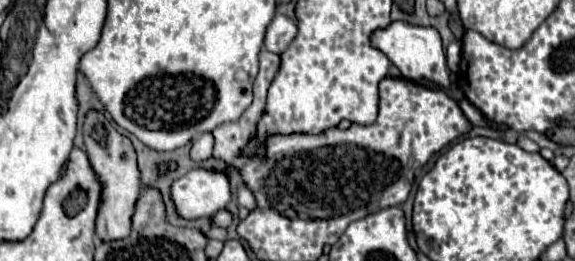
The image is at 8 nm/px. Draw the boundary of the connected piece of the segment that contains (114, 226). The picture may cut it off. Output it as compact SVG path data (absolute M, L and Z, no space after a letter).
M90 109L86 113L84 121L84 147L90 159L90 165L98 177L100 183L100 205L98 205L98 217L96 217L96 233L102 241L122 239L128 235L130 217L134 211L134 203L140 193L140 171L136 165L136 151L128 137L116 131L112 119L108 119L104 113L98 113L96 109Z

